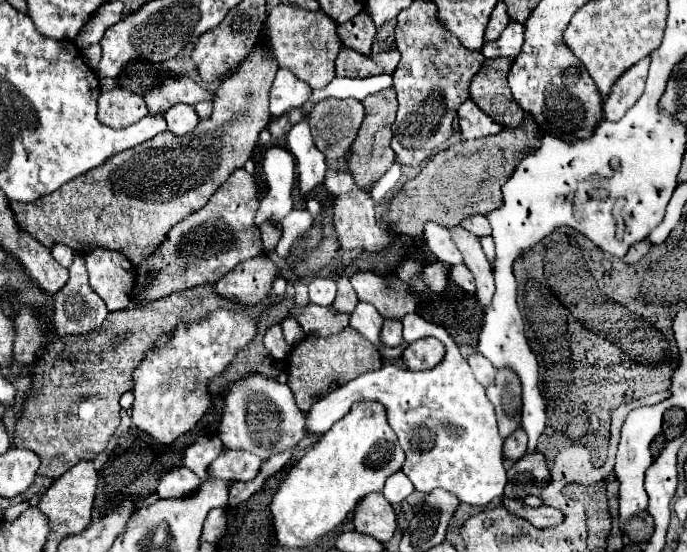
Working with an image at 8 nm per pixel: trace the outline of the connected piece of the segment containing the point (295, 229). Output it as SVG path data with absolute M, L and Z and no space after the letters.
M293 209L281 221L281 225L283 225L283 237L281 237L281 243L277 245L277 255L287 257L291 241L295 241L295 237L299 237L311 229L313 217L311 217L311 213L307 213L307 209Z

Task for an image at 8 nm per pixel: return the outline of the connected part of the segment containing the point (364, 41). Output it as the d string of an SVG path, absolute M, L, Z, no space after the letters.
M367 9L355 15L355 19L351 19L349 23L339 25L337 33L345 47L351 47L363 55L371 53L371 41L375 37L375 23Z

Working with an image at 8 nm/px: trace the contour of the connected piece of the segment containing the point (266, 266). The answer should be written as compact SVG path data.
M259 255L231 269L229 275L215 283L215 289L221 297L233 299L245 307L253 307L269 295L275 273L275 263L265 255Z

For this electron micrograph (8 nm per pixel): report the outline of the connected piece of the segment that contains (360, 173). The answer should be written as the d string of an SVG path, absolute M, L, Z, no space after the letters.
M385 89L385 91L379 91L371 97L367 97L363 101L365 105L365 119L363 119L363 125L357 133L357 139L353 141L351 149L349 149L349 155L347 155L347 163L349 163L349 175L353 177L355 185L361 189L361 191L371 191L373 183L377 183L385 173L387 169L395 163L395 153L391 149L391 125L395 121L395 113L397 113L397 95L393 89Z

